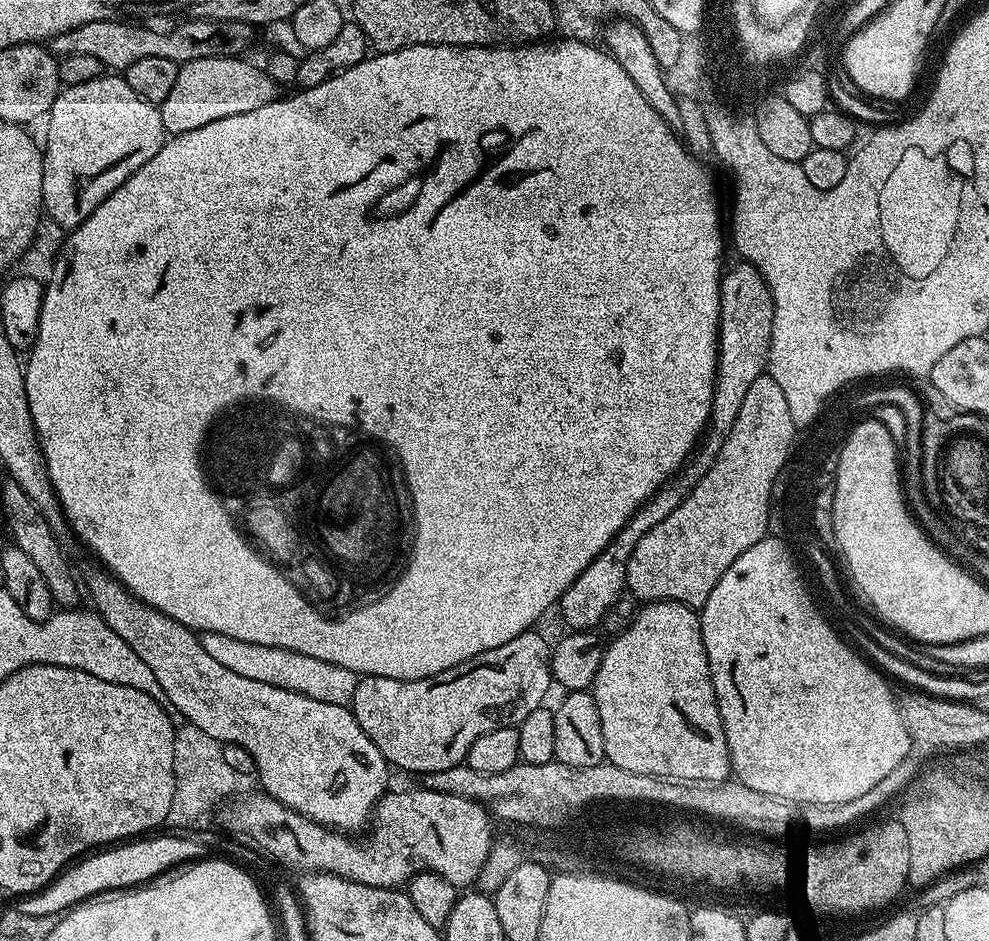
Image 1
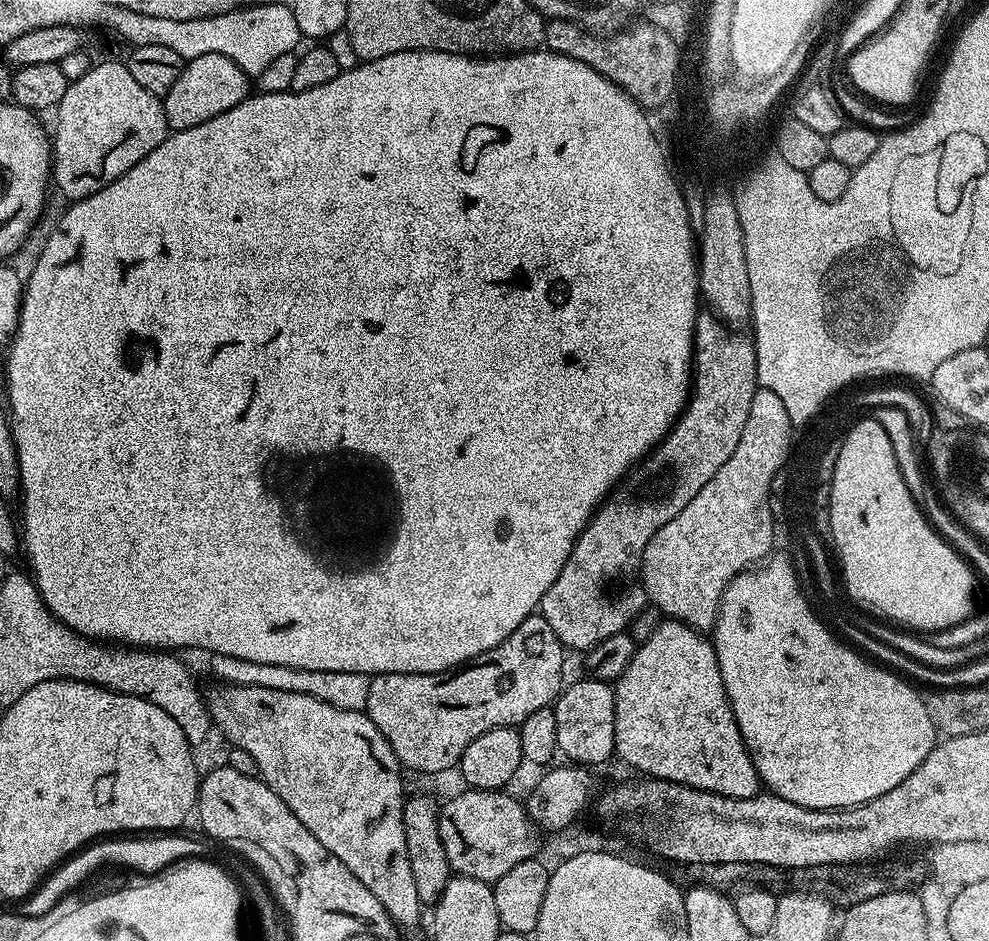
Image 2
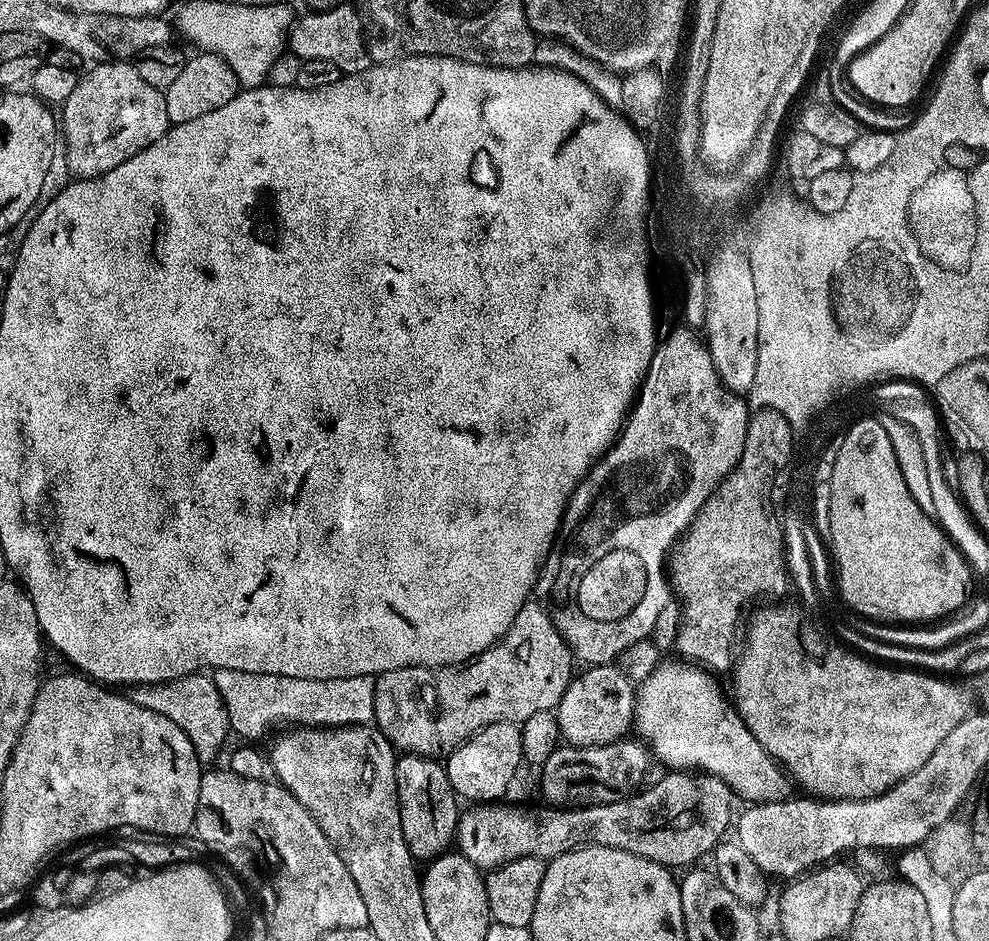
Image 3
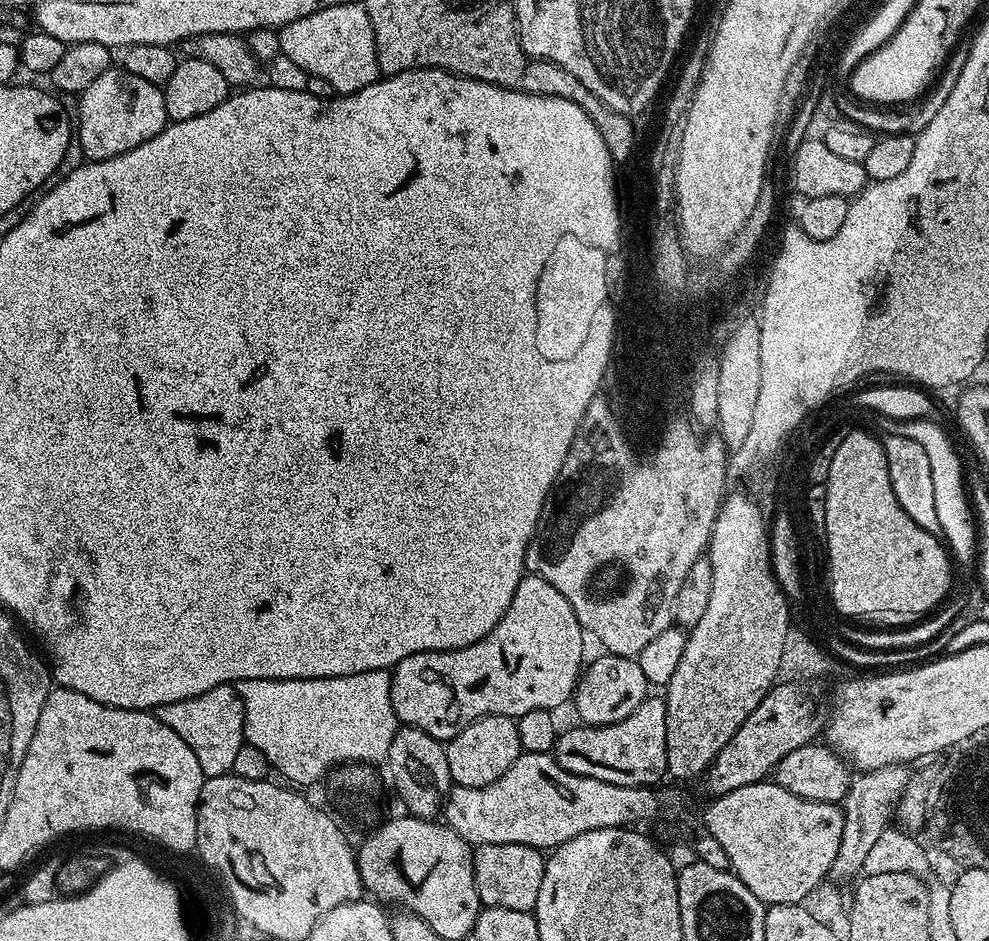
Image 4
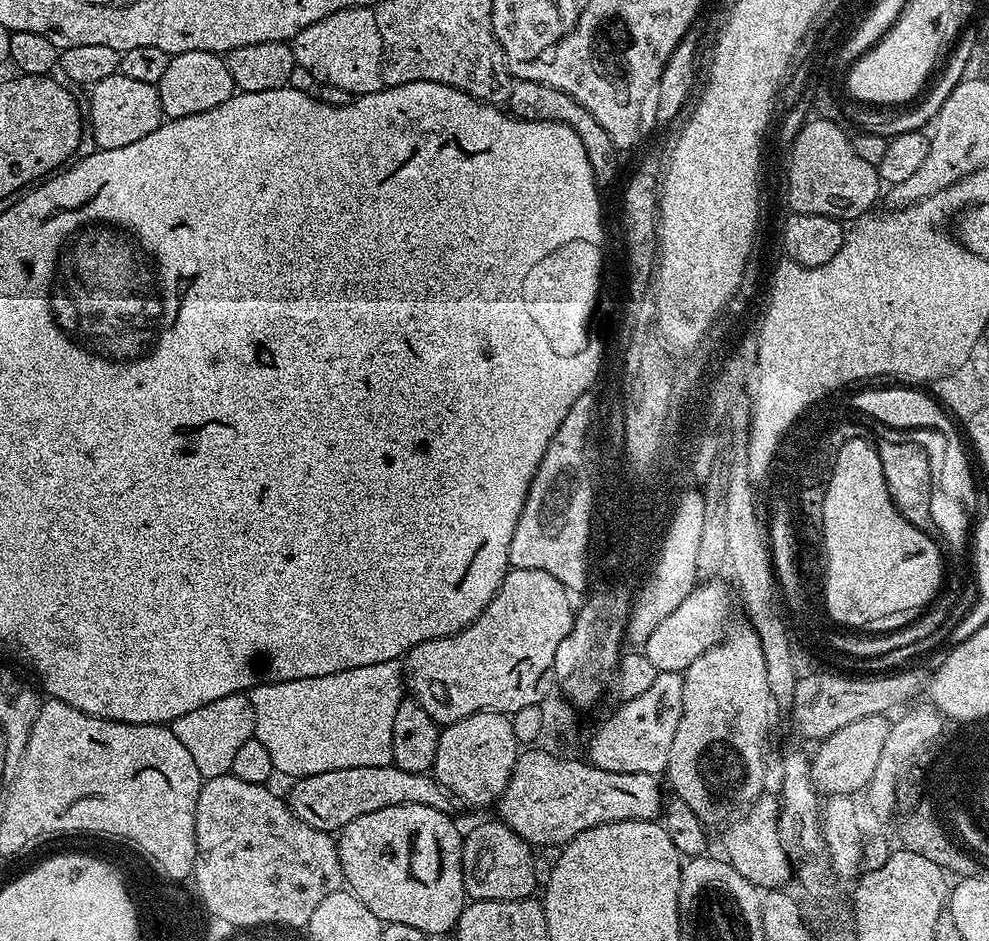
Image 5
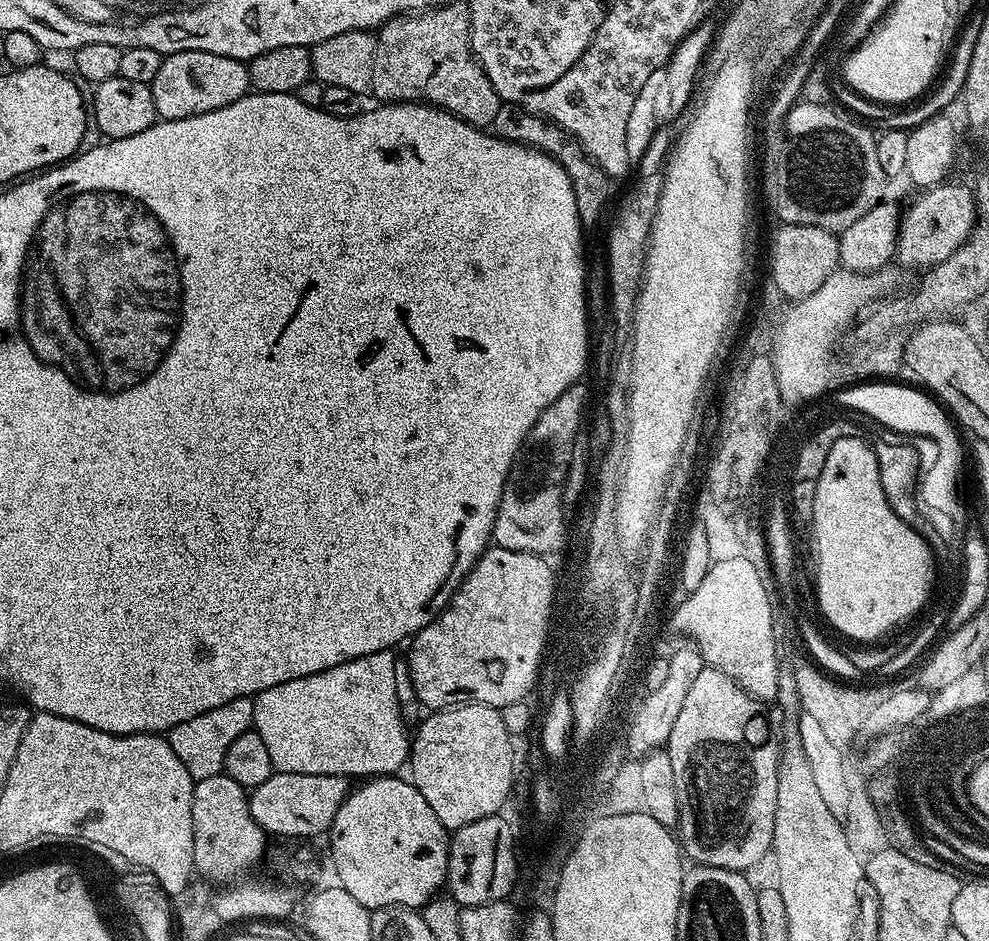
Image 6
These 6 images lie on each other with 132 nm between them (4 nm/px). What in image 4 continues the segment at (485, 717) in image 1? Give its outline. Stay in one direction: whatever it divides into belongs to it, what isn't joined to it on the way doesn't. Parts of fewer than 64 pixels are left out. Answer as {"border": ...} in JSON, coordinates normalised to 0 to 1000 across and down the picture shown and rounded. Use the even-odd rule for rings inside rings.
{"border":[[[531,611],[530,615],[524,618],[524,627],[520,627],[520,635],[516,640],[512,652],[504,661],[504,665],[499,665],[499,670],[495,670],[495,674],[488,676],[482,684],[476,684],[470,689],[455,691],[454,693],[415,695],[415,699],[406,699],[406,704],[402,704],[400,709],[395,711],[394,746],[398,750],[398,759],[405,770],[421,773],[443,787],[452,789],[457,786],[467,776],[471,776],[471,772],[475,772],[480,765],[486,765],[489,761],[524,763],[528,759],[536,759],[536,755],[548,755],[549,752],[563,755],[562,752],[568,751],[573,744],[575,747],[579,743],[582,734],[582,725],[588,717],[588,707],[592,705],[590,680],[593,681],[593,673],[586,666],[576,640],[572,640],[572,635],[568,635],[568,631],[564,631],[564,627],[560,627],[560,623],[556,623],[556,618],[552,618],[547,612]]]}

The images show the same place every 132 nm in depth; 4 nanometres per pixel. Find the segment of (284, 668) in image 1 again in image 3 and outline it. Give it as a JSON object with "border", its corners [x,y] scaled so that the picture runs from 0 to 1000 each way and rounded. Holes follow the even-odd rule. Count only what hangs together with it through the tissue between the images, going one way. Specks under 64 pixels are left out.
{"border":[[[217,711],[214,723],[224,738],[224,744],[231,756],[231,773],[239,778],[247,789],[263,789],[278,769],[305,769],[308,775],[355,774],[372,772],[380,764],[378,759],[379,722],[374,718],[358,721],[338,721],[337,723],[314,723],[313,721],[289,721],[281,716],[249,716],[249,712]]]}

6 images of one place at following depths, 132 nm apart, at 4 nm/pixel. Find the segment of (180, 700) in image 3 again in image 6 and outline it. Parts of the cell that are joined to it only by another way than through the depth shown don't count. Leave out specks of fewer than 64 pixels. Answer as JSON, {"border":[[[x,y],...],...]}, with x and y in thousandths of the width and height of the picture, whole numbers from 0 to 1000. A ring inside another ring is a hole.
{"border":[[[246,740],[237,742],[237,746],[229,746],[229,750],[220,750],[216,755],[208,755],[208,759],[200,759],[200,763],[188,763],[188,767],[180,767],[180,772],[170,775],[168,785],[170,792],[184,806],[184,814],[197,831],[204,827],[216,827],[226,820],[229,797],[245,780],[255,774],[257,763],[257,743]]]}

